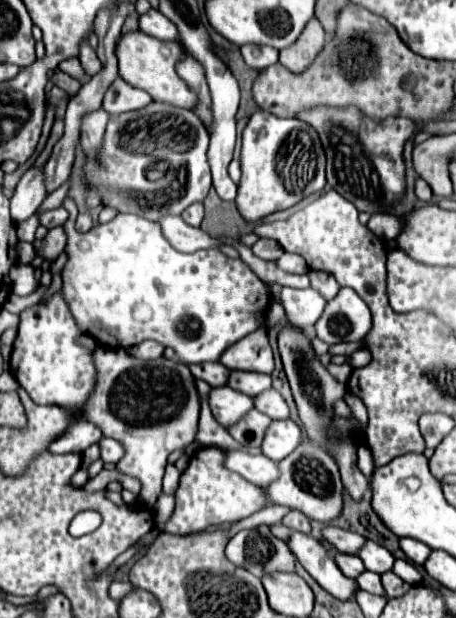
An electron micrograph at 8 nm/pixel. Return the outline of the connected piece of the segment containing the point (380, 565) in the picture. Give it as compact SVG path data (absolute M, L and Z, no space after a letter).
M366 541L366 543L358 549L356 555L362 559L364 567L366 567L368 571L374 571L374 573L386 573L386 571L390 571L392 565L394 565L394 557L390 555L390 551L386 551L386 549L384 549L382 545L378 545L378 543Z

